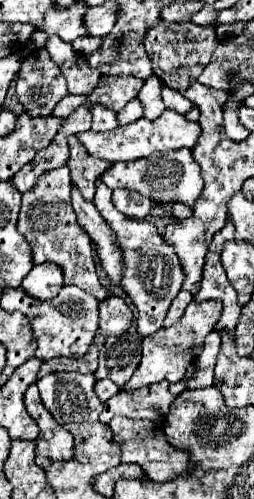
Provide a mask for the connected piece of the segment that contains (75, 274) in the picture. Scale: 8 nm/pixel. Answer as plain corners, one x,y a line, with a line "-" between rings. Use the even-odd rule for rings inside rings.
59,167
57,171
41,175
41,179
37,179
37,187
23,195
17,231
27,239
27,243
31,243
33,265
41,265
45,261
57,263
63,268
65,285
75,285
101,301
107,297
107,291
99,283
93,241
75,221
71,207
71,187
73,185
67,167

